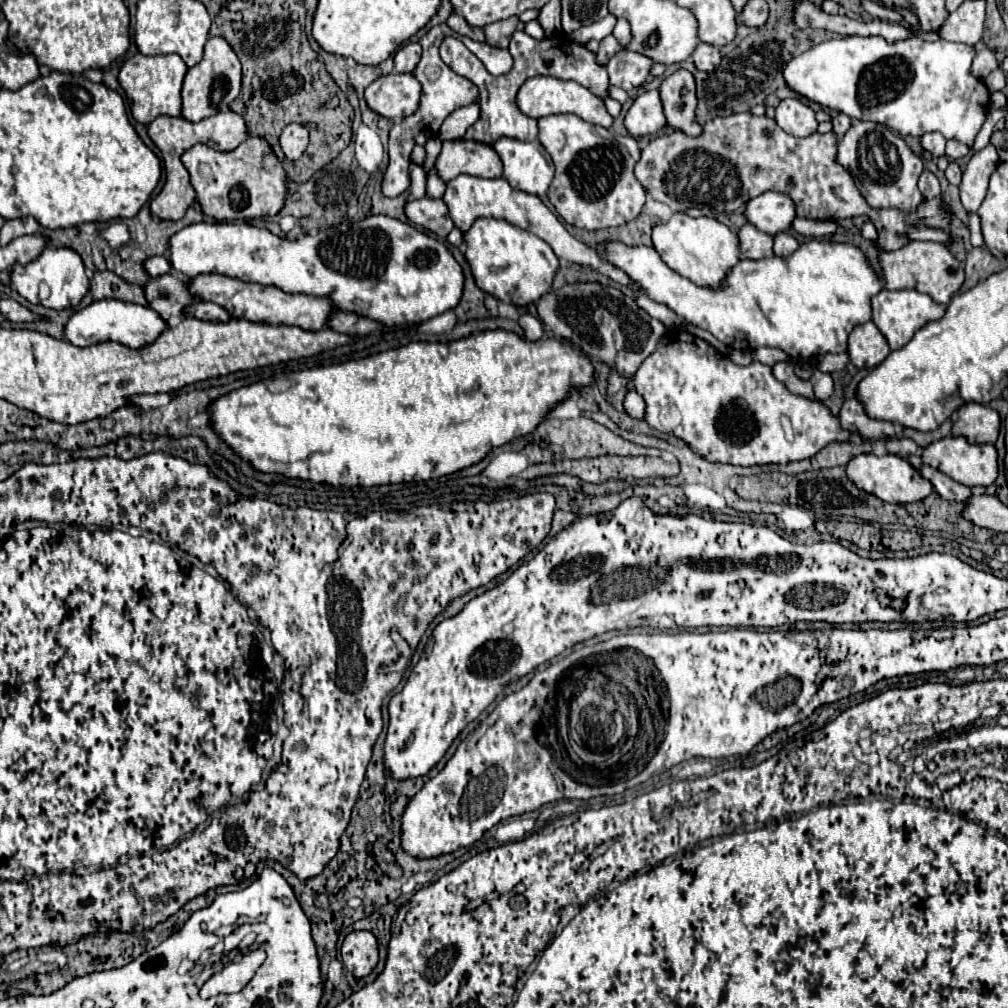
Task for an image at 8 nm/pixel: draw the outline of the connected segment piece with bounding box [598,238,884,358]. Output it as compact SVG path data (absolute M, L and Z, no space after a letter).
M816 238L802 244L788 258L772 256L764 260L740 260L726 276L720 290L698 288L692 280L670 270L654 248L646 248L646 246L630 248L620 242L606 242L598 246L598 252L602 258L622 268L634 282L638 282L652 300L666 304L688 324L710 330L718 340L722 340L730 348L748 346L750 350L756 350L760 346L778 346L790 358L810 358L828 352L832 354L846 352L848 334L854 330L854 326L872 320L870 300L874 294L884 290L884 280L876 274L876 270L870 266L868 258L858 246L830 242L830 240L816 240Z

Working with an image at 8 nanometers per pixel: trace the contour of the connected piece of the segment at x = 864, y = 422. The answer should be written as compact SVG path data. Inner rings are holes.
M858 398L846 400L838 418L842 420L842 428L862 434L866 440L872 438L892 438L896 434L896 428L892 422L870 418L864 410L864 404Z

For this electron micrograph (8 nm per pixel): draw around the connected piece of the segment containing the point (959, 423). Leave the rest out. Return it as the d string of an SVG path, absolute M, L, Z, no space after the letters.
M964 404L952 426L952 436L964 436L972 444L994 444L1000 430L1000 416L984 404Z

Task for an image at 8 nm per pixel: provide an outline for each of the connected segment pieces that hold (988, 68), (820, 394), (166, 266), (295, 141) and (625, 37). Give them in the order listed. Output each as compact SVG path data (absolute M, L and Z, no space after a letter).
M980 48L972 62L972 76L978 80L986 80L986 76L998 68L996 56L988 48Z
M816 370L816 372L812 374L810 382L812 382L812 386L814 386L814 396L816 396L818 400L828 400L828 398L832 396L832 392L834 392L834 382L832 382L830 374L824 374L824 372Z
M152 256L152 258L146 258L142 266L144 266L144 270L146 270L146 274L148 274L150 278L162 276L162 274L170 272L170 262L168 262L166 256Z
M288 124L282 130L280 146L282 146L282 152L286 154L286 158L290 162L296 162L304 154L304 150L308 146L308 132L306 132L306 128L302 128L300 124Z
M618 18L618 22L616 22L616 38L618 38L620 44L628 44L630 42L630 26L622 18Z

